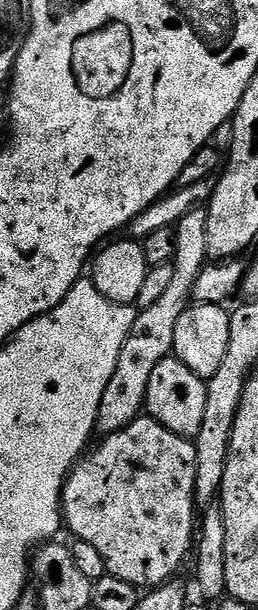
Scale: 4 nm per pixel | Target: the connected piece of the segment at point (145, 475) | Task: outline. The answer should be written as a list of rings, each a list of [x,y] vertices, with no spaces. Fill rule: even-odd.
[[[150,416],[136,418],[133,424],[129,424],[123,430],[118,430],[115,434],[106,435],[102,441],[103,443],[99,447],[96,445],[90,452],[84,453],[83,457],[75,463],[74,470],[72,470],[71,475],[63,486],[63,521],[66,529],[68,531],[71,529],[78,541],[85,544],[93,544],[93,548],[97,548],[97,552],[101,552],[101,557],[105,560],[105,568],[109,574],[140,588],[162,586],[163,583],[172,581],[178,575],[175,573],[182,568],[183,561],[186,558],[188,561],[189,555],[193,550],[193,543],[197,538],[197,507],[195,504],[197,452],[195,451],[194,441],[169,432],[169,428],[165,428],[160,422],[153,420]]]

